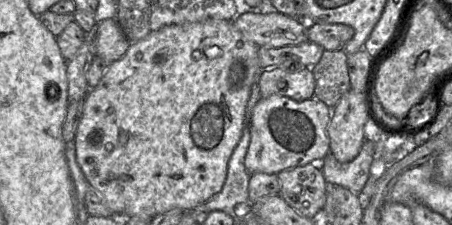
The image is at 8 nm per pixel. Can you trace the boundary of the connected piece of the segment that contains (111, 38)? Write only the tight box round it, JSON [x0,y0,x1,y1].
[93,19,130,63]

